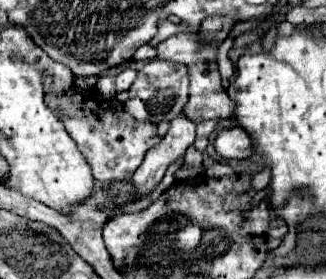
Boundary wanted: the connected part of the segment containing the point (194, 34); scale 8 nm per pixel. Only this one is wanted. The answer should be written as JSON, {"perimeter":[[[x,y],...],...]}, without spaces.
{"perimeter":[[[183,29],[181,33],[169,37],[169,41],[163,41],[157,45],[157,59],[177,61],[177,63],[187,65],[189,69],[191,91],[189,91],[189,101],[183,109],[183,115],[187,115],[187,119],[191,119],[193,123],[201,123],[207,119],[227,119],[233,115],[233,109],[235,109],[235,101],[227,95],[227,91],[221,85],[219,67],[215,63],[217,47],[219,47],[217,43],[201,41],[201,29],[195,29],[195,31]]]}

